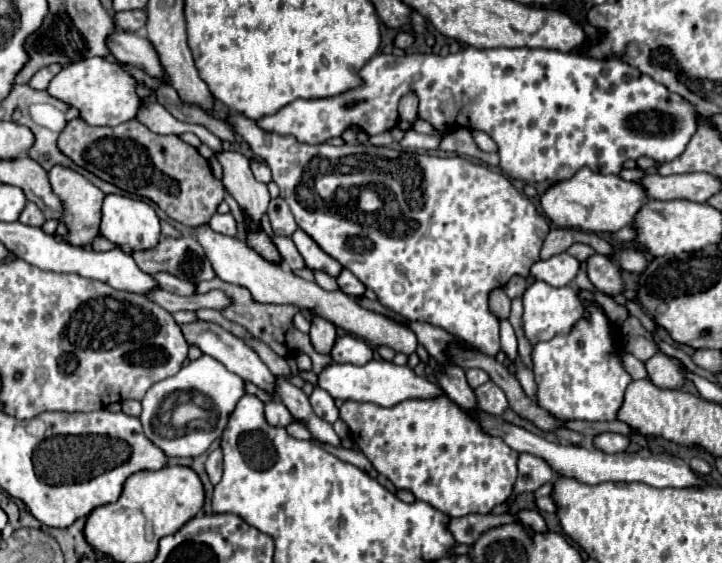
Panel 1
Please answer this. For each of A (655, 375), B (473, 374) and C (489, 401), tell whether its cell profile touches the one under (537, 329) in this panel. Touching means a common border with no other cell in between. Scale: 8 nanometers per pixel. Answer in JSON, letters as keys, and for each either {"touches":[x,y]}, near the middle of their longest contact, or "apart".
{"A":"apart","B":"apart","C":"apart"}

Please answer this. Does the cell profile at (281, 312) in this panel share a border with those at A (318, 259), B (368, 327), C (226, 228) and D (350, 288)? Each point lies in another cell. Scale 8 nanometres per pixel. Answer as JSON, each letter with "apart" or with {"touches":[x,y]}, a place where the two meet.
{"A":"apart","B":{"touches":[253,297]},"C":"apart","D":"apart"}

